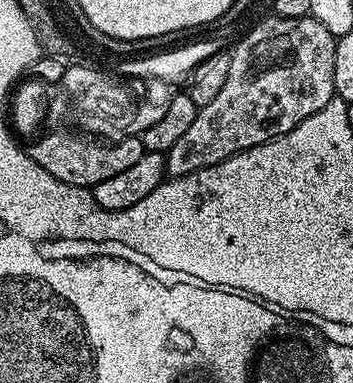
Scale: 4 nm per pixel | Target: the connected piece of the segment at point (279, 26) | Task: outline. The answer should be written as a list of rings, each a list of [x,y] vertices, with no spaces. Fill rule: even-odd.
[[[270,16],[259,22],[230,51],[231,67],[229,77],[225,80],[221,92],[209,104],[199,107],[199,114],[189,127],[189,132],[173,144],[166,152],[166,177],[180,178],[189,176],[189,172],[197,172],[201,168],[209,168],[213,164],[221,164],[221,160],[229,160],[229,156],[245,152],[254,146],[280,138],[285,132],[297,128],[301,120],[321,112],[329,100],[336,97],[333,84],[333,56],[335,55],[336,35],[325,28],[315,18],[283,18]]]

